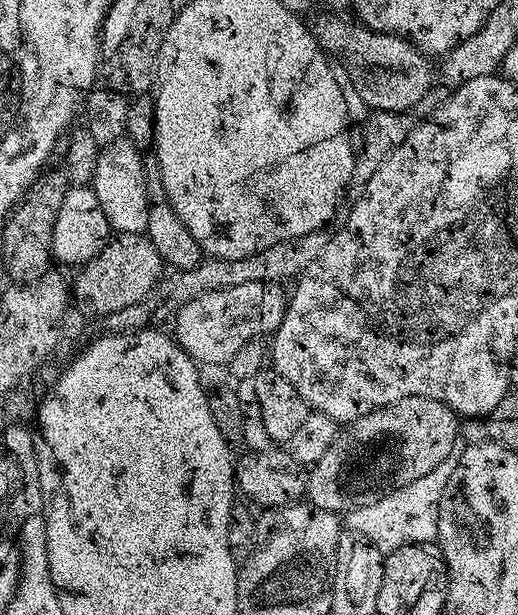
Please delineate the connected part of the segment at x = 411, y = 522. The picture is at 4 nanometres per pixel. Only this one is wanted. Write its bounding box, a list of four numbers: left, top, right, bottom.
[346,455,457,554]

